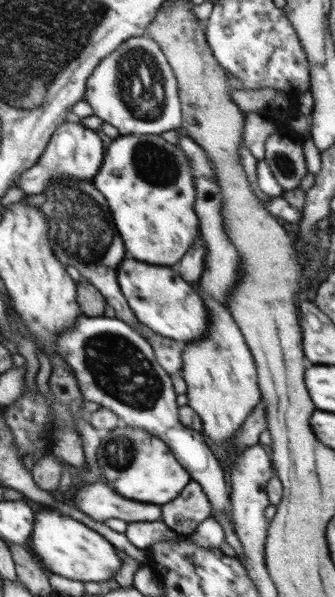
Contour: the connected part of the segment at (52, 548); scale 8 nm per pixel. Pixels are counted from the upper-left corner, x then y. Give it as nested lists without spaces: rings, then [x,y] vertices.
[[[41,509],[33,518],[33,531],[29,546],[33,557],[37,558],[49,574],[56,573],[77,579],[77,581],[108,581],[121,569],[122,559],[103,535],[76,521],[70,516],[62,515],[57,509]]]

